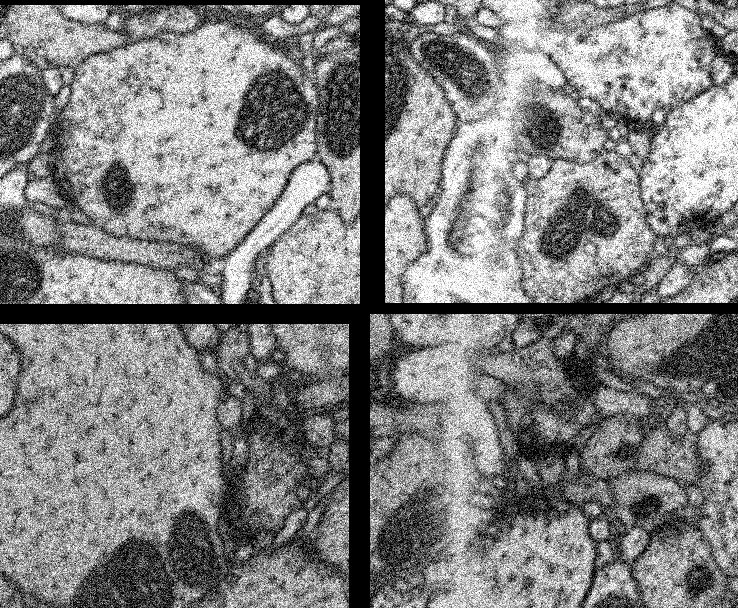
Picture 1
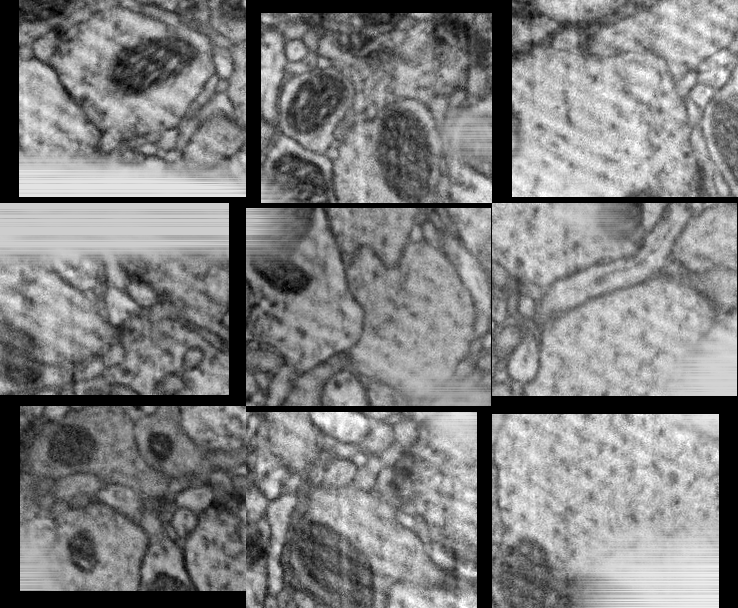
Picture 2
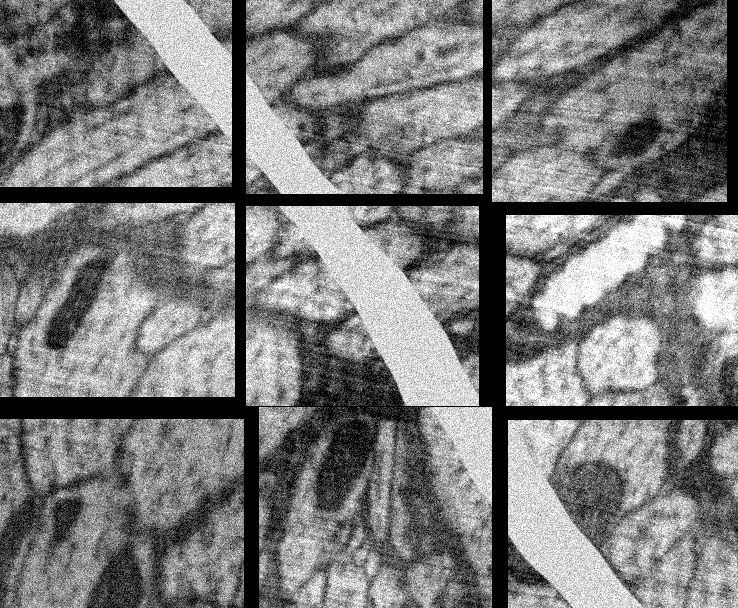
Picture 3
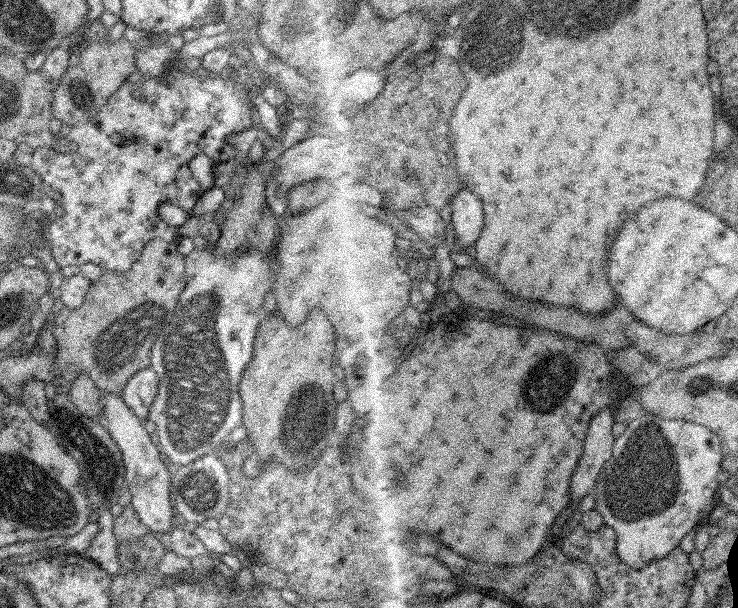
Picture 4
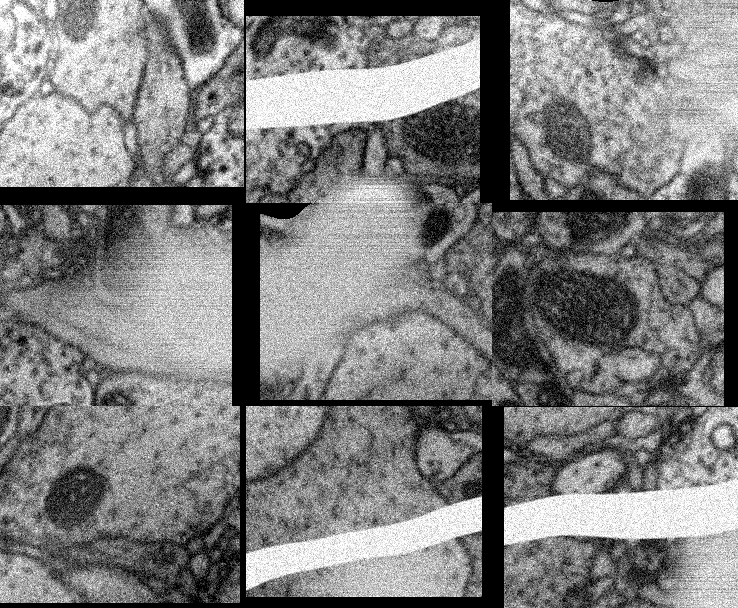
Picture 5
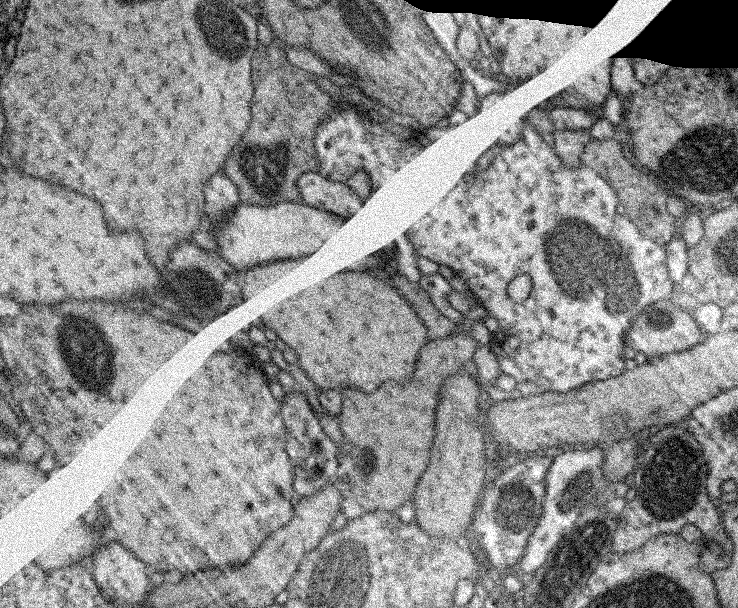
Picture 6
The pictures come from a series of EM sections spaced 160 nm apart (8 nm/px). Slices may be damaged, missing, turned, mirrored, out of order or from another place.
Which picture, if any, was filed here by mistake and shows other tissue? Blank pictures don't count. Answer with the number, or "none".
3

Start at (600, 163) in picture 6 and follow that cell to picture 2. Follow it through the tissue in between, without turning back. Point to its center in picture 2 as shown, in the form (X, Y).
(160, 440)

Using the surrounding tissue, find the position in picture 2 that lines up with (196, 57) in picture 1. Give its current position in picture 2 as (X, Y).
(564, 68)

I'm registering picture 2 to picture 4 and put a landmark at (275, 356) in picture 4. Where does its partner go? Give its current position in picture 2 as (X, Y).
(351, 233)

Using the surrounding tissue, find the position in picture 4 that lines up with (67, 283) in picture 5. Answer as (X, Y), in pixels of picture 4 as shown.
(64, 307)

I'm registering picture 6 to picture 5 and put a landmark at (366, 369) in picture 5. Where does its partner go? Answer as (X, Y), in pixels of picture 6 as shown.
(146, 538)

